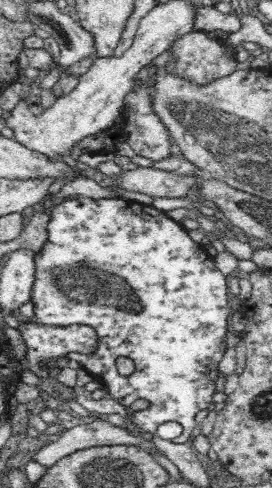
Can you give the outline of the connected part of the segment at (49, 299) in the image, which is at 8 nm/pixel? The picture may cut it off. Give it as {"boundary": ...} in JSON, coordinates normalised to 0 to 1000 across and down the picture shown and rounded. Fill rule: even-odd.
{"boundary":[[[316,404],[254,406],[228,418],[199,424],[184,434],[173,461],[173,492],[132,516],[125,516],[125,578],[118,578],[114,617],[125,625],[121,658],[154,670],[331,670],[342,676],[349,699],[342,713],[313,721],[243,721],[243,732],[272,742],[290,742],[301,754],[320,758],[338,775],[393,791],[393,807],[449,832],[471,836],[471,865],[500,883],[548,893],[574,889],[588,869],[610,865],[654,865],[673,873],[673,887],[632,902],[640,910],[676,910],[706,898],[713,877],[728,875],[735,857],[757,846],[757,836],[779,828],[779,816],[794,807],[794,779],[813,766],[801,746],[824,734],[838,717],[838,652],[853,631],[838,627],[846,594],[831,584],[835,566],[809,557],[794,545],[790,525],[776,525],[757,506],[713,496],[688,467],[640,455],[603,432],[581,432],[570,424],[529,422],[507,414],[452,408],[342,410]],[[434,734],[478,734],[493,742],[493,762],[474,770],[445,770],[434,762]],[[507,816],[548,822],[548,834],[529,840],[478,844],[478,832]]]}

